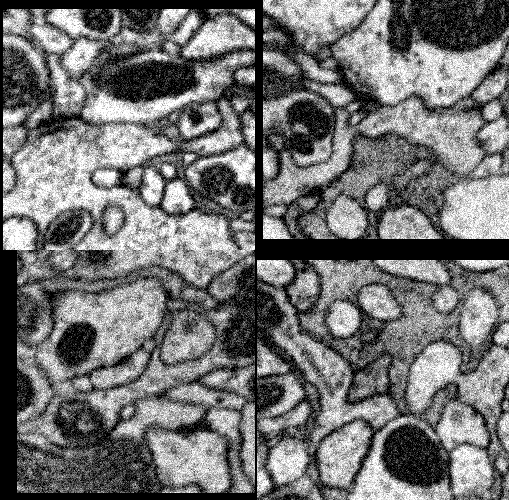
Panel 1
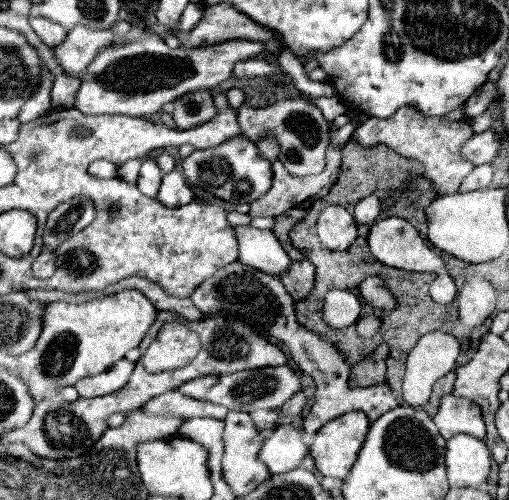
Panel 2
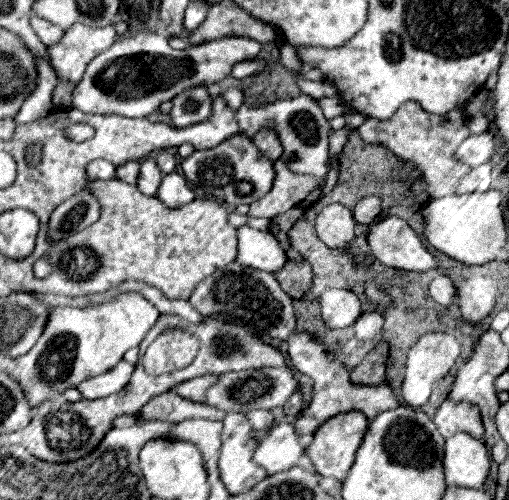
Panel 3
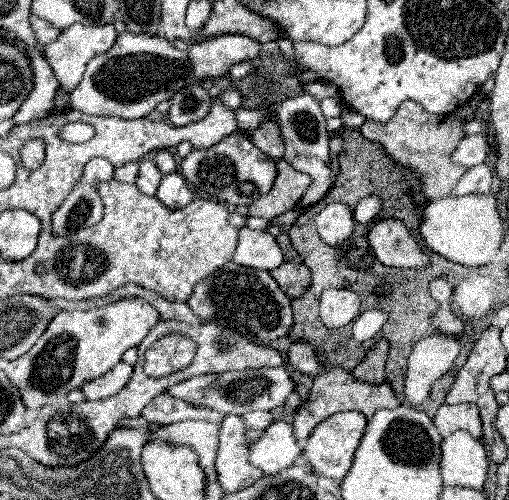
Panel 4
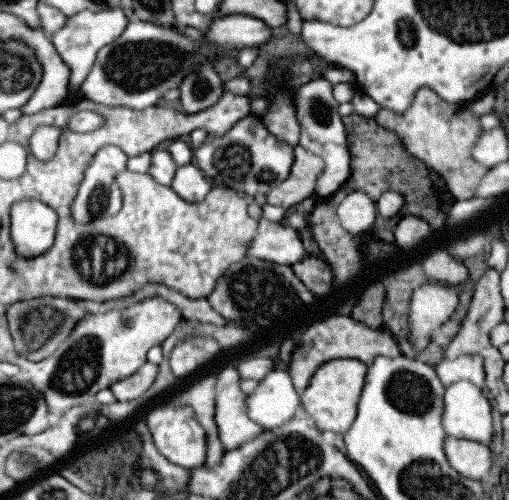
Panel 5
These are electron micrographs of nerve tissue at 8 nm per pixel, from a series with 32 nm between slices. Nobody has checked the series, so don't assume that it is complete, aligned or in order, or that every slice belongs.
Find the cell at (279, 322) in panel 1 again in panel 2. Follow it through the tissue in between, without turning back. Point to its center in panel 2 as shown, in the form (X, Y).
(241, 291)

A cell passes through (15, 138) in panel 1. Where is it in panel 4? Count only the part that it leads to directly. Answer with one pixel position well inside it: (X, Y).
(2, 129)

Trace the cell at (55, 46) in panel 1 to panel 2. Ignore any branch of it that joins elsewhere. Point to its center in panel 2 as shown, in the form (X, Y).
(51, 33)

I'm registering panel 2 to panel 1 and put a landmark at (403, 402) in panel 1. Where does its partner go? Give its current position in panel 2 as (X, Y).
(401, 392)

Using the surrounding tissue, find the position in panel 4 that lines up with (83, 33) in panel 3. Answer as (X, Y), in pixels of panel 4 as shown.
(83, 33)

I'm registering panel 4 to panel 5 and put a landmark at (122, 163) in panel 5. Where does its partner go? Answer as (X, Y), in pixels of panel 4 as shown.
(107, 174)

